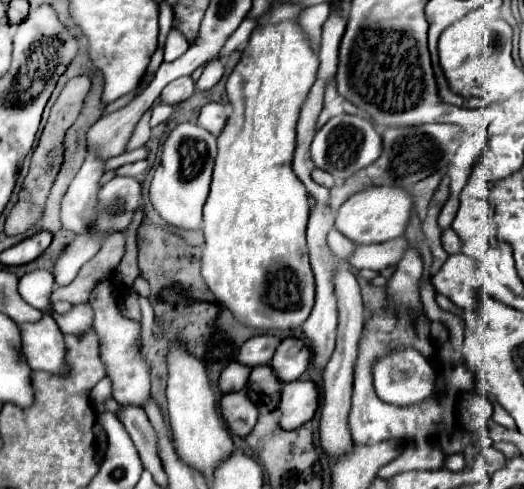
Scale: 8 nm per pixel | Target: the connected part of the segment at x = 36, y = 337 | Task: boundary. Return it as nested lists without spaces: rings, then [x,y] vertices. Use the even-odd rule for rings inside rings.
[[[42,312],[42,320],[20,326],[24,356],[32,370],[42,370],[54,376],[66,376],[70,366],[66,364],[66,344],[54,316]]]

